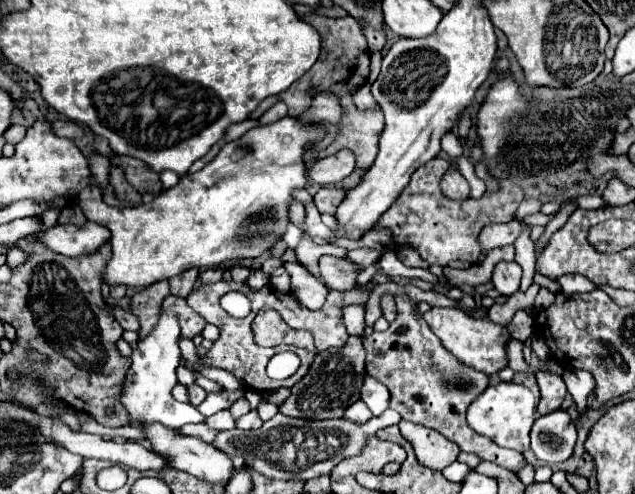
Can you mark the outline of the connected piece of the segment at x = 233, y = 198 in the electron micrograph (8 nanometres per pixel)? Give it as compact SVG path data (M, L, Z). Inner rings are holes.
M283 116L271 124L255 126L241 138L233 142L225 142L219 150L219 154L199 172L185 174L179 178L179 182L165 190L163 194L155 196L153 202L141 204L135 208L127 206L109 206L103 202L99 188L89 186L79 194L77 202L89 222L101 224L111 232L111 246L113 246L113 258L109 260L109 266L105 268L103 280L107 284L127 284L127 286L149 286L153 282L177 276L189 268L213 268L217 264L225 264L231 260L241 258L257 258L267 250L267 240L251 240L251 244L241 244L239 236L243 234L243 226L257 214L261 216L275 216L277 222L271 224L269 234L281 234L285 232L289 224L289 204L293 200L293 190L307 186L307 166L303 162L303 154L307 150L307 144L315 146L325 138L325 126L323 124L303 124L299 116Z

